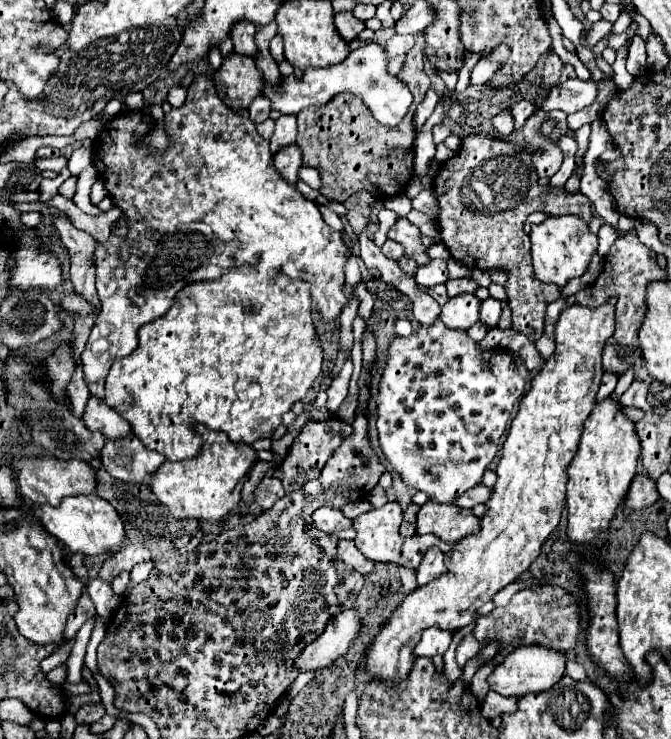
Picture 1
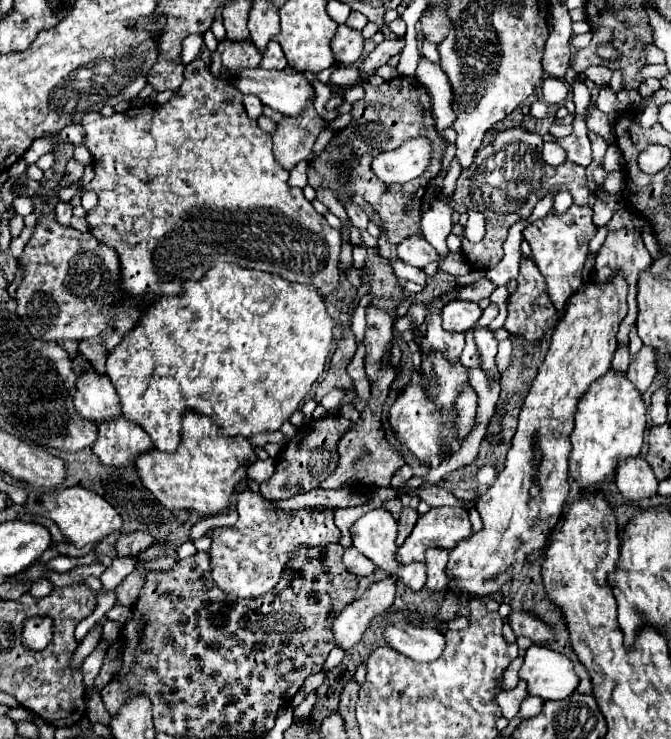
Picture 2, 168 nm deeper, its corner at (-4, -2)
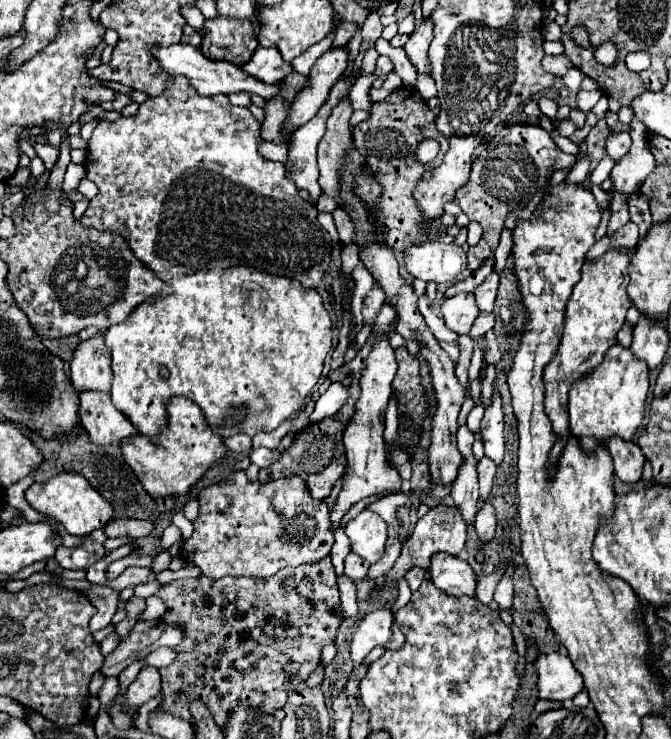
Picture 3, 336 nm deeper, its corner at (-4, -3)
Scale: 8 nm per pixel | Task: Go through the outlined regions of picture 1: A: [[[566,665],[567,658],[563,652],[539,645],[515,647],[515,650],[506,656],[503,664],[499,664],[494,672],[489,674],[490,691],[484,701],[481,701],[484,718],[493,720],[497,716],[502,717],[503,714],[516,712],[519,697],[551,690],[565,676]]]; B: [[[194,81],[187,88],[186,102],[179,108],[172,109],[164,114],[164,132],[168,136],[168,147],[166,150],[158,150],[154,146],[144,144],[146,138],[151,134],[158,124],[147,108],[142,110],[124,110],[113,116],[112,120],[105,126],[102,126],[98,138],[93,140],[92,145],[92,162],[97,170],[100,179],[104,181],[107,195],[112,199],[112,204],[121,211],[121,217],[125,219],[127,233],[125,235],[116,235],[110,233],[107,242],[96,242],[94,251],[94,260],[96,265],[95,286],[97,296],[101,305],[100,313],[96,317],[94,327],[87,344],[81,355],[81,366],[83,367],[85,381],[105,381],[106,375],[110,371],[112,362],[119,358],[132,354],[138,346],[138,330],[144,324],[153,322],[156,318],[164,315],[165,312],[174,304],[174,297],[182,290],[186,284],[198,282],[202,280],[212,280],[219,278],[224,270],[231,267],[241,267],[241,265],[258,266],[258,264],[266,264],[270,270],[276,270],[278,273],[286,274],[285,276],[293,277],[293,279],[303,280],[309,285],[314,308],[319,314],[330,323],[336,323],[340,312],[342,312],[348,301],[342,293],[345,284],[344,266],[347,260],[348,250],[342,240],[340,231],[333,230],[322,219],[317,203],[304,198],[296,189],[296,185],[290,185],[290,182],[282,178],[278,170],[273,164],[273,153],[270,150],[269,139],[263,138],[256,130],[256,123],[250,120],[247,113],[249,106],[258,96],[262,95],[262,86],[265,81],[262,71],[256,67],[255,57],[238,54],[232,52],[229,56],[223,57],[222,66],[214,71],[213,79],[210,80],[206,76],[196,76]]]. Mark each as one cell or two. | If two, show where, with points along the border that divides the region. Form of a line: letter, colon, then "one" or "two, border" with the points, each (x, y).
A: two, border (490, 690), (492, 689), (501, 695), (518, 697)
B: two, border (213, 80), (212, 86), (217, 95), (229, 107), (234, 110), (246, 109)

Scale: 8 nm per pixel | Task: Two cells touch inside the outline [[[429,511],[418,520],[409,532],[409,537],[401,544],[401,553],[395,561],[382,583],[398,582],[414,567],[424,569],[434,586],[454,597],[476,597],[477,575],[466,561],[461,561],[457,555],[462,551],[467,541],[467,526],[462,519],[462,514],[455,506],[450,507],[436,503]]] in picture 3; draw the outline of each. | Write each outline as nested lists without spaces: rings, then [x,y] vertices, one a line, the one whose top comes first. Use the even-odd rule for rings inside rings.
[[[436,503],[436,506],[432,505],[424,517],[412,526],[409,537],[401,544],[401,553],[398,560],[395,561],[395,565],[389,569],[386,576],[382,578],[382,583],[398,582],[406,575],[407,571],[414,567],[420,567],[428,573],[434,554],[444,552],[457,556],[462,551],[465,541],[467,541],[467,526],[462,519],[462,514],[455,506],[450,507],[440,503]]]
[[[441,552],[432,556],[427,574],[447,596],[476,597],[477,575],[472,569],[457,556]]]

